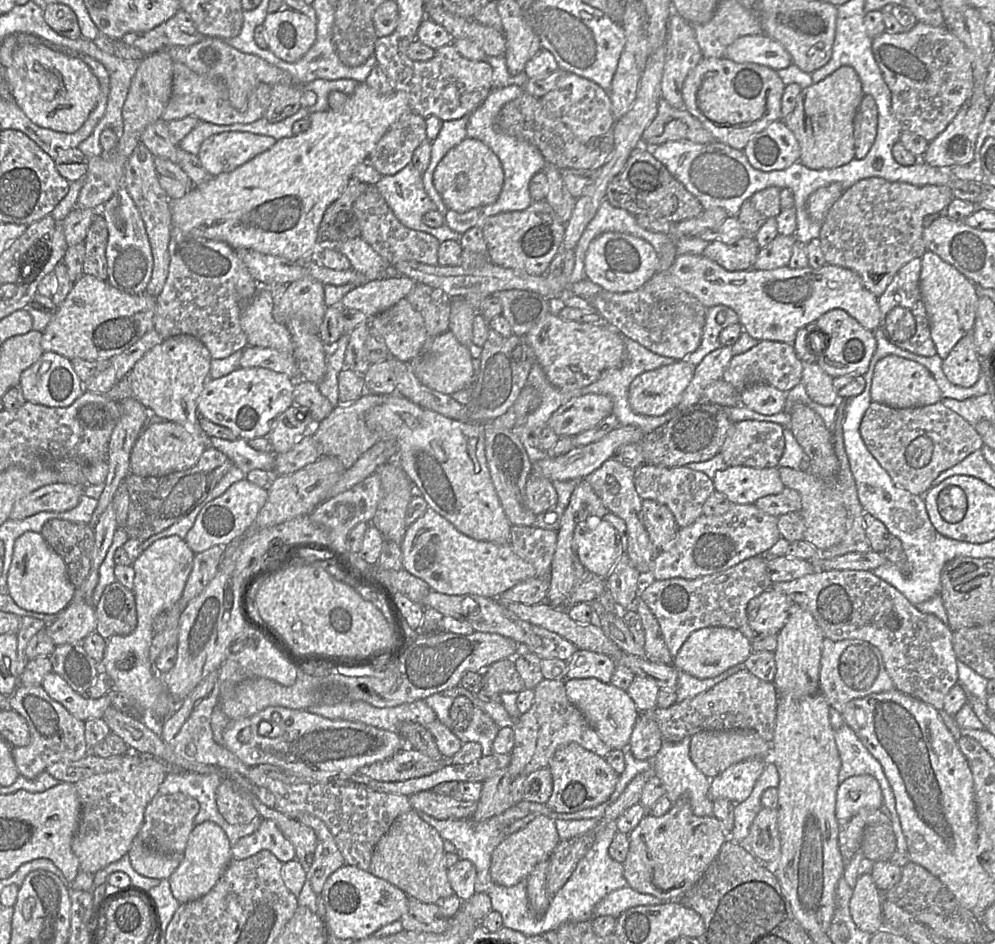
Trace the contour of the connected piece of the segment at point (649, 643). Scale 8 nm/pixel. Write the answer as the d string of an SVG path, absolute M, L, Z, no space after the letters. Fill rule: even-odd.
M639 597L636 598L633 608L638 612L645 631L645 658L656 663L672 665L674 658L667 648L659 622L653 612Z

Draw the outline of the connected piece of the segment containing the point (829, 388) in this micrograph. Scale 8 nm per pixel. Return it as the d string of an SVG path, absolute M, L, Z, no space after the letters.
M802 361L802 380L808 396L818 404L829 406L839 400L833 384L833 378L816 362Z

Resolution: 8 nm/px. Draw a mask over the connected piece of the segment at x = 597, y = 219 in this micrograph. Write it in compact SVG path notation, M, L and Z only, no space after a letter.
M604 199L594 217L586 226L574 249L575 263L568 279L568 285L573 285L586 278L584 260L589 244L597 236L606 232L618 232L636 236L647 241L658 254L670 236L654 233L640 227L636 217L624 209L613 207Z

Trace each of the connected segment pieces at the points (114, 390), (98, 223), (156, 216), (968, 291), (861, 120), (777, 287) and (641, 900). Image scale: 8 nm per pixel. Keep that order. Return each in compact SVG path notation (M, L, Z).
M173 336L148 351L105 395L116 402L135 398L151 416L182 424L205 446L210 447L210 437L199 424L197 400L208 380L211 360L209 350L196 337Z
M97 215L83 240L85 245L83 274L92 275L102 281L107 281L108 272L105 255L107 240L107 224L101 215Z
M140 143L126 163L123 185L130 193L141 215L151 246L153 270L146 292L153 297L158 297L163 290L169 271L168 245L172 225L170 199L159 184L159 175L156 171L154 159L155 157L146 146Z
M926 251L920 259L920 294L927 313L936 355L944 360L958 341L971 331L979 297L976 285L935 253Z
M864 94L854 117L855 159L863 159L873 145L878 123L878 109L874 98Z
M684 254L676 257L669 273L681 290L693 296L705 308L725 305L733 309L738 315L743 331L758 341L771 340L793 345L798 329L816 321L821 315L833 309L844 310L872 332L877 330L880 324L877 297L864 287L857 273L835 265L826 264L820 268L807 266L792 269L786 266L772 270L751 268L728 271L702 254Z
M629 885L614 890L606 895L593 909L592 919L600 916L618 918L624 911L641 905L658 905L663 903L650 894L642 894Z

